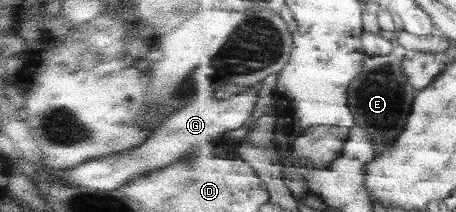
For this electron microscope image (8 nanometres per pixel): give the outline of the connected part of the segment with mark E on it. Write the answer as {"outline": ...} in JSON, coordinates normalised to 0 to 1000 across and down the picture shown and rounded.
{"outline":[[[873,212],[851,259],[807,269],[794,307],[794,330],[763,410],[768,514],[779,528],[781,571],[798,608],[807,608],[827,712],[868,675],[877,627],[893,604],[893,571],[901,552],[910,462],[919,448],[912,420],[895,392],[895,368],[882,330],[886,269],[893,259],[895,245],[882,226],[882,212]]]}

